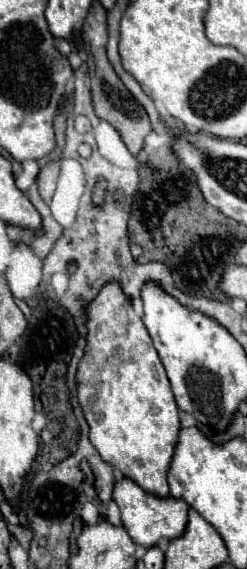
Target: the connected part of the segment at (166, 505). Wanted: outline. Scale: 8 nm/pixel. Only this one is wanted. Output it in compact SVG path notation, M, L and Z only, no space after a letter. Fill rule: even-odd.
M123 477L115 483L113 489L113 501L121 509L121 521L131 539L143 547L153 547L159 543L159 539L175 539L183 533L187 523L187 509L189 505L183 499L175 497L155 497L147 491L143 491L135 481Z

